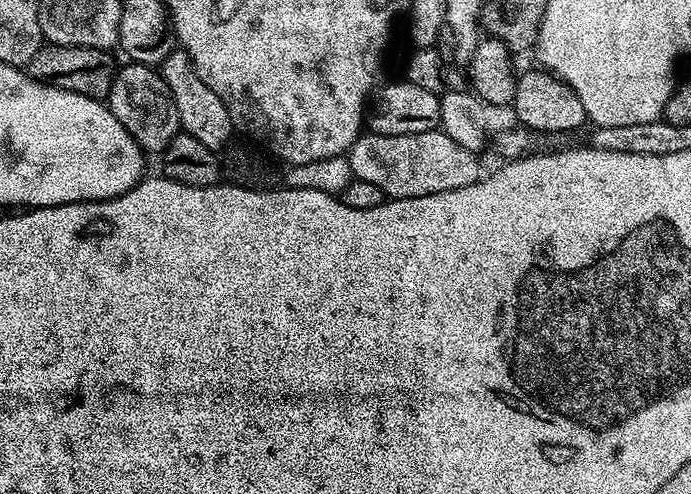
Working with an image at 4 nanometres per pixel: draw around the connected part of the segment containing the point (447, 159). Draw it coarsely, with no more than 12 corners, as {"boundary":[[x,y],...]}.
{"boundary":[[443,130],[369,131],[355,179],[397,200],[464,189],[477,155]]}

